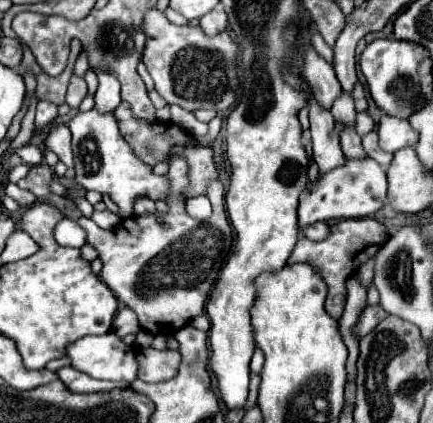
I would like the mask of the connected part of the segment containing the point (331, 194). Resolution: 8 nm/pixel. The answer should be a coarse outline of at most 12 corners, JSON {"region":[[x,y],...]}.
{"region":[[374,159],[320,175],[298,207],[298,229],[368,217],[388,195]]}

